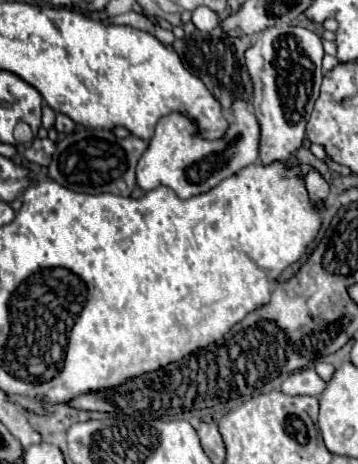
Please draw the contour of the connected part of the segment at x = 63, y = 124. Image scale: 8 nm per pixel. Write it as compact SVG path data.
M58 113L58 115L56 115L56 125L54 125L54 129L56 129L58 133L72 133L72 131L74 131L74 121L72 121L68 115Z

